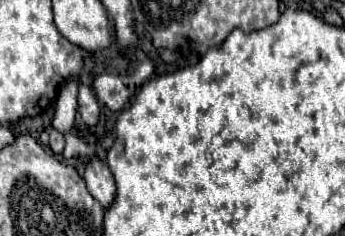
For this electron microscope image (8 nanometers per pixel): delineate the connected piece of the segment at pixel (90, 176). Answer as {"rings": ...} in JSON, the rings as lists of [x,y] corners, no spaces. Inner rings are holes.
{"rings":[[[97,157],[87,159],[85,163],[85,183],[89,193],[107,209],[115,199],[115,179],[107,165],[103,165]]]}

